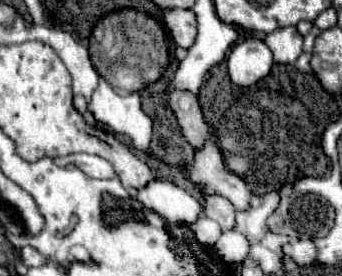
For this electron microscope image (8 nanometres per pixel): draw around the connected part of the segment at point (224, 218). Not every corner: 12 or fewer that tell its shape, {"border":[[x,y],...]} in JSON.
{"border":[[205,195],[205,215],[223,231],[235,227],[235,207],[221,195]]}

